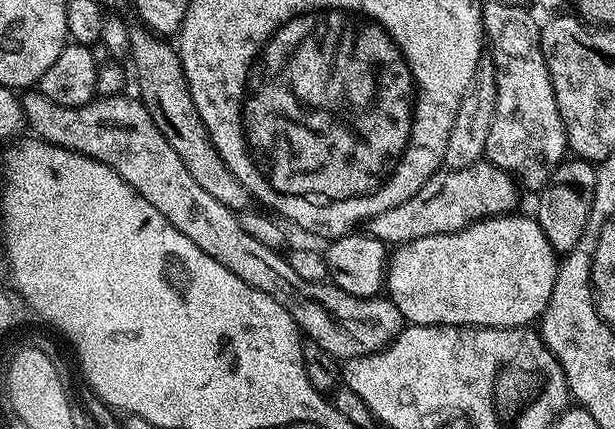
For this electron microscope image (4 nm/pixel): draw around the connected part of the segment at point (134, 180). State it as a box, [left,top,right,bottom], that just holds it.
[19,89,403,361]

